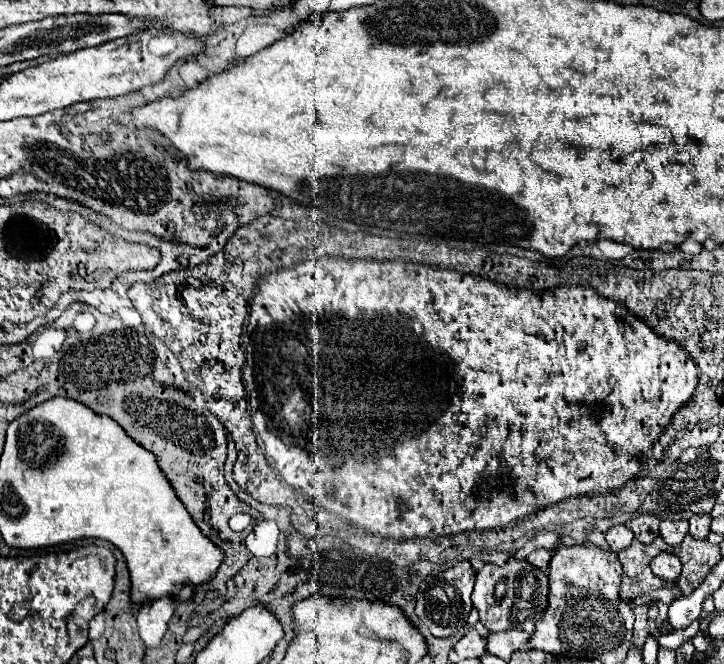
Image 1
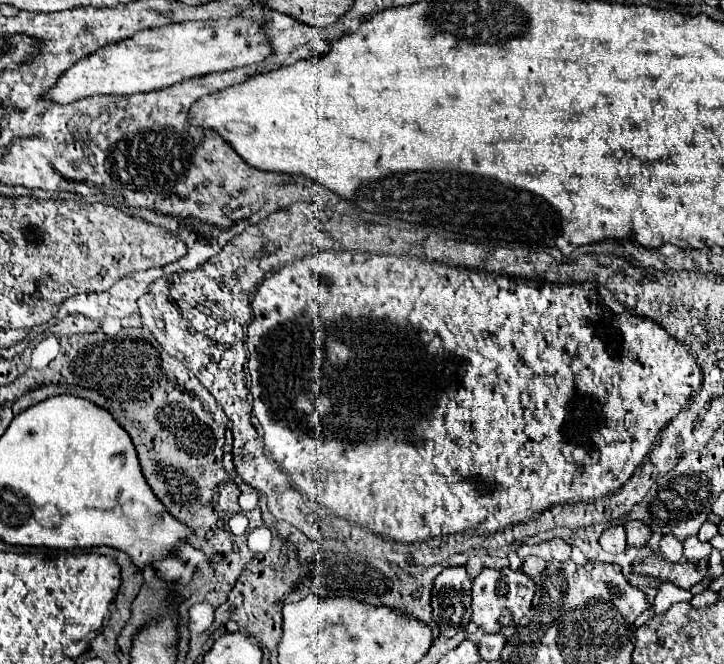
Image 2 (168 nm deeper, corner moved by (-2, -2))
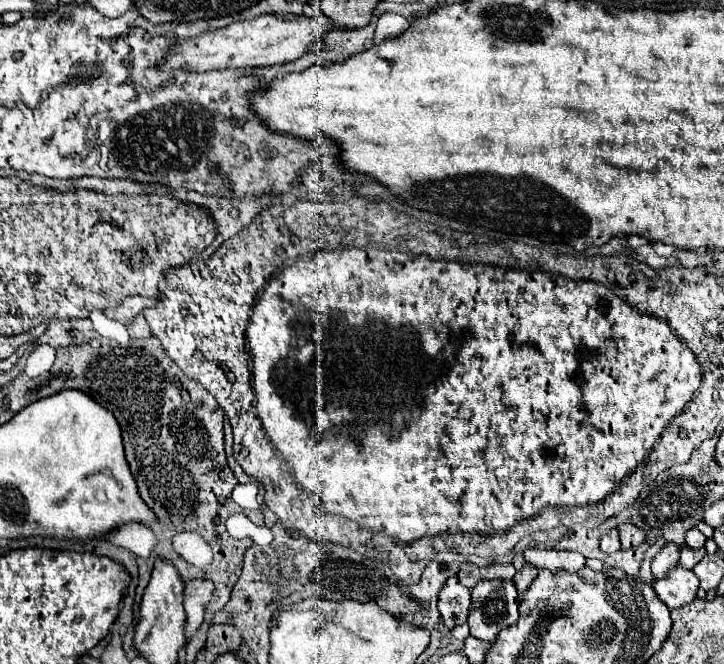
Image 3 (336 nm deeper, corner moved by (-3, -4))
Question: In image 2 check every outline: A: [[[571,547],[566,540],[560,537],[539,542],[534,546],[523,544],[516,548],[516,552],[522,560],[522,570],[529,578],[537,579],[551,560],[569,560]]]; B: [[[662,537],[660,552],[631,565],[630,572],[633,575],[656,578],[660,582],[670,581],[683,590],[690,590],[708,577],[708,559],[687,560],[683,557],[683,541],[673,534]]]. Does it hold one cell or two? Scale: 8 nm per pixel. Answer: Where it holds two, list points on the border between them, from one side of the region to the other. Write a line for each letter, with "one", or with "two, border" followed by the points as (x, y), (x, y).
A: two, border (522, 561), (525, 557), (532, 554), (542, 557), (548, 562)
B: two, border (660, 552), (671, 561), (677, 561), (683, 557)

